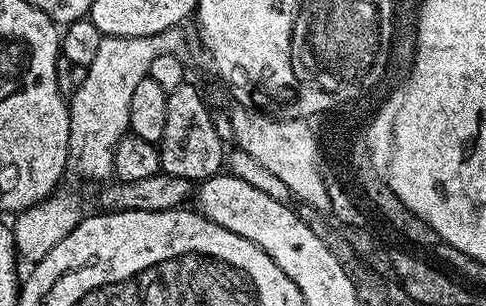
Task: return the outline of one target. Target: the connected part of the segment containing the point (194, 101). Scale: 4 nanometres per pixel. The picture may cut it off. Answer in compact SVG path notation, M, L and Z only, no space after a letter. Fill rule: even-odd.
M181 83L176 89L168 92L167 117L160 142L161 170L172 177L201 181L211 179L223 170L224 151L222 155L222 139L218 136L218 127L214 124L201 93L192 83Z

